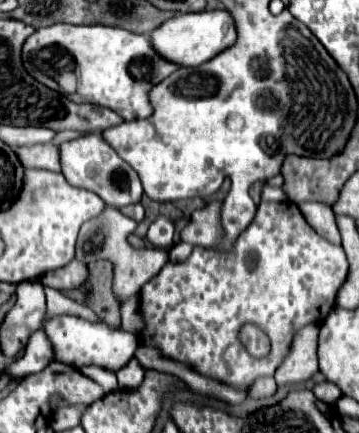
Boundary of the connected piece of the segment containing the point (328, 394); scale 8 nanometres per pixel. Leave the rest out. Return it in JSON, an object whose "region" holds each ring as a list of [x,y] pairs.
{"region":[[[321,381],[321,383],[317,383],[315,387],[313,387],[313,395],[317,397],[317,399],[321,399],[321,401],[325,401],[327,405],[333,405],[343,393],[341,393],[341,389],[333,383],[333,381]]]}

